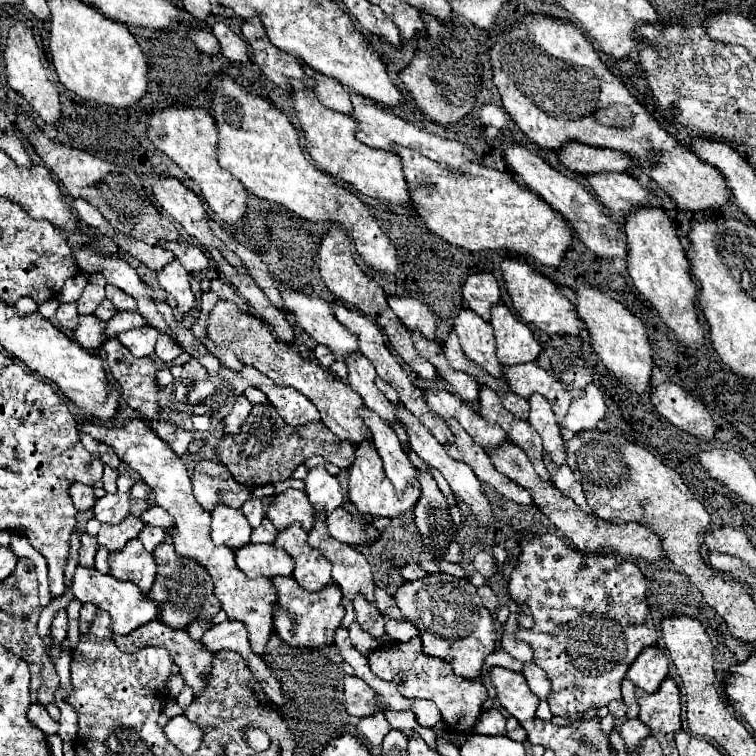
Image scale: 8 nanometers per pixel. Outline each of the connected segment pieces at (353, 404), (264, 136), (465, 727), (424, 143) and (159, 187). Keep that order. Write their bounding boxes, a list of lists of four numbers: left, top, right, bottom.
[[206,300,370,444],[212,76,400,272],[368,638,488,734],[350,92,476,170],[152,176,220,248]]

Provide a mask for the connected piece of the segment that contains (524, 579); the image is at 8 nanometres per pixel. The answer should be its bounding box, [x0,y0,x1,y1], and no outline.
[512,534,658,718]

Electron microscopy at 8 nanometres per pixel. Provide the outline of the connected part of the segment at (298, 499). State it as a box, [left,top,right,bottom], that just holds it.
[266,490,314,532]

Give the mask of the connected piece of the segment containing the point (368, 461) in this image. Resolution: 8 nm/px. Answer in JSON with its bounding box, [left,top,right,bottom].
[348,440,420,518]

